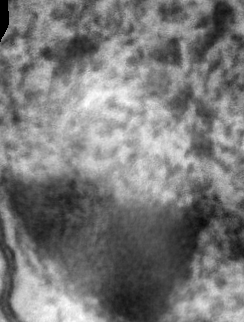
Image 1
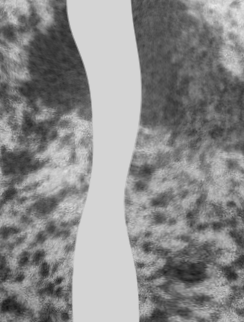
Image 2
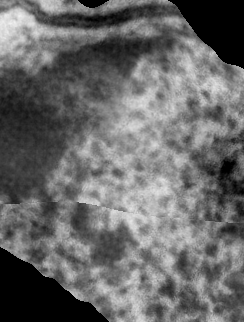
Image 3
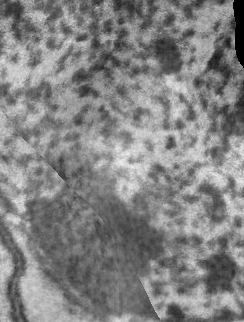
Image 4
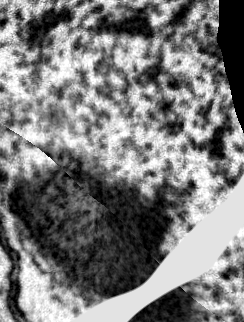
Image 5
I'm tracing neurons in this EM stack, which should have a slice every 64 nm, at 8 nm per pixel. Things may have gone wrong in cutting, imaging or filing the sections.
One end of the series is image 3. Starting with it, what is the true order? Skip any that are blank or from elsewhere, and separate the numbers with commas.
3, 2, 1, 5, 4

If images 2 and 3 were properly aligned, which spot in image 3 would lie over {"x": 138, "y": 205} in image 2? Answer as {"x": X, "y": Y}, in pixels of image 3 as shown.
{"x": 139, "y": 180}

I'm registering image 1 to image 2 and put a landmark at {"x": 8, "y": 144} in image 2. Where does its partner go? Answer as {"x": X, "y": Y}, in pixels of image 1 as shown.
{"x": 218, "y": 171}

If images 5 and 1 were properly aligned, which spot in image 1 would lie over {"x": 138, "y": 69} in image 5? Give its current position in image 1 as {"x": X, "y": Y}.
{"x": 169, "y": 92}

